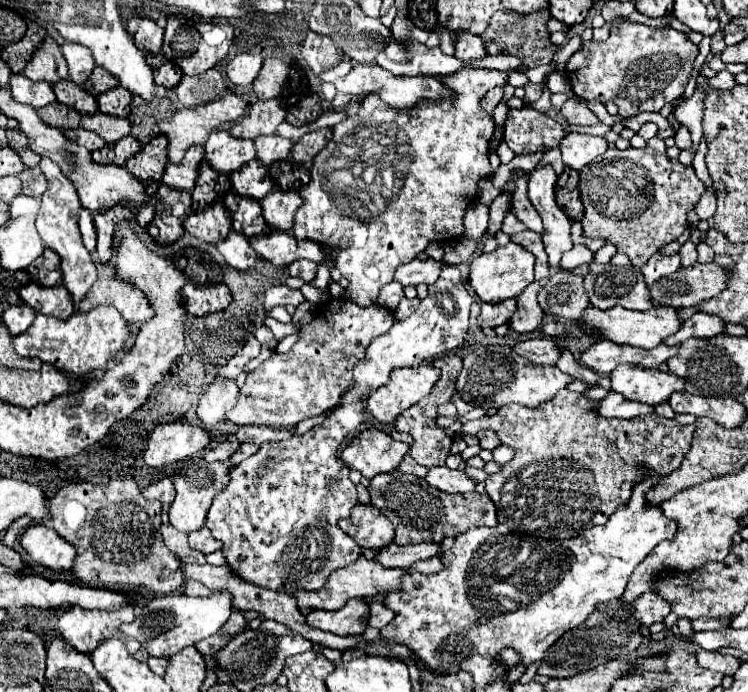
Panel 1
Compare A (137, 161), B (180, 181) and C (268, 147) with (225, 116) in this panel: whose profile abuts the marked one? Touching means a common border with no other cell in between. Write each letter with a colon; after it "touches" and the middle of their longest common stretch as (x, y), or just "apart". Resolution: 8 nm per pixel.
A: touches (167, 144)
B: touches (184, 153)
C: apart

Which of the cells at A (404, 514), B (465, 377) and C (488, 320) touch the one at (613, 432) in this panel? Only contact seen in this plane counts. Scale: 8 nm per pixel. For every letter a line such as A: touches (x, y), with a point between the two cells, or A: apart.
A: touches (494, 506)
B: touches (532, 407)
C: apart

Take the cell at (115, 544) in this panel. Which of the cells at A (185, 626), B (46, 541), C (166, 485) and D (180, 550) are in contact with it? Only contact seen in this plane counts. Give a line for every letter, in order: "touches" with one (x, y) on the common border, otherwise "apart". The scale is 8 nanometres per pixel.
A: touches (167, 594)
B: touches (66, 540)
C: touches (149, 499)
D: touches (167, 546)

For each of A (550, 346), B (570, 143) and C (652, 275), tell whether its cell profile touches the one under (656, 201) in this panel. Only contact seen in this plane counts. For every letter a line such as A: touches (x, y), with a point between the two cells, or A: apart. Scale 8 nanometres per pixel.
A: apart
B: touches (594, 159)
C: touches (648, 259)

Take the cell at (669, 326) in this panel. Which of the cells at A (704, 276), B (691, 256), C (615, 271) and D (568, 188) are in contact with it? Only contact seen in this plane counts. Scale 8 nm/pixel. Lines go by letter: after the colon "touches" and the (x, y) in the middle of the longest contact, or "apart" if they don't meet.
A: touches (666, 306)
B: apart
C: touches (621, 307)
D: apart

